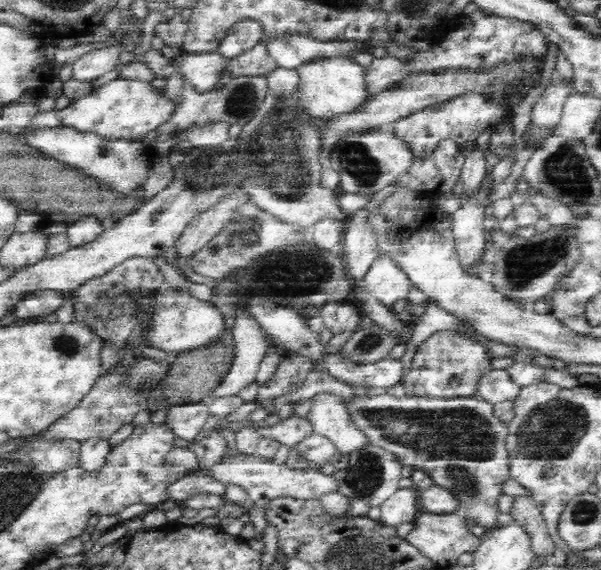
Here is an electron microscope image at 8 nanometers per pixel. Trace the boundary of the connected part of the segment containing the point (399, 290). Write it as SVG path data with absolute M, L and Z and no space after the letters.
M380 252L365 271L366 285L380 301L392 305L408 297L408 289L414 283L409 275L397 264L395 257Z

